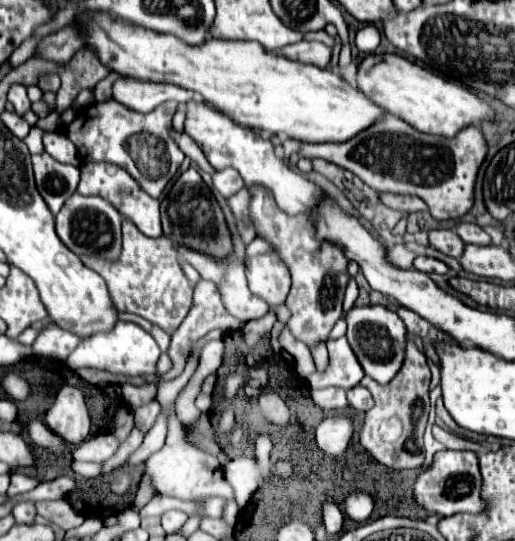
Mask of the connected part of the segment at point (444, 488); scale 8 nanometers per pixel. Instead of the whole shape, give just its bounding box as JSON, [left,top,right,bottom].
[414,450,482,516]

